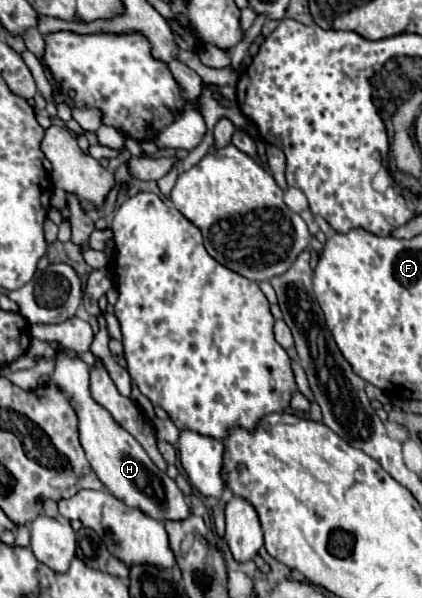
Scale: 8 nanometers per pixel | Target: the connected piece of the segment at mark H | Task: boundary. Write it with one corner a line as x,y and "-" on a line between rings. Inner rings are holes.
57,350
51,382
61,388
61,392
69,400
69,406
77,414
79,440
87,454
87,460
113,496
121,498
129,506
143,510
147,516
157,518
159,522
183,520
189,516
189,504
185,502
185,496
177,488
177,484
151,462
141,444
137,444
137,440
113,420
109,410
101,408
101,404
93,400
89,392
89,366
81,358
71,358
65,352

